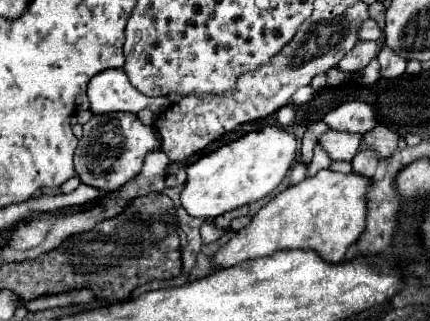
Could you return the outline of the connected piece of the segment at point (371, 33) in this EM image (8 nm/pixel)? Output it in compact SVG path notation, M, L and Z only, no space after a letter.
M373 19L361 23L361 39L359 41L383 41L383 33Z

